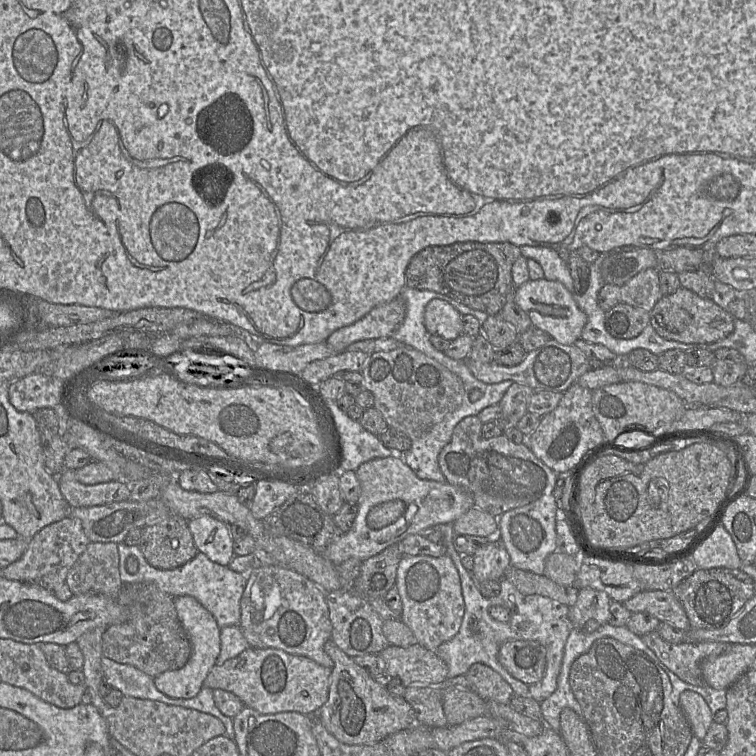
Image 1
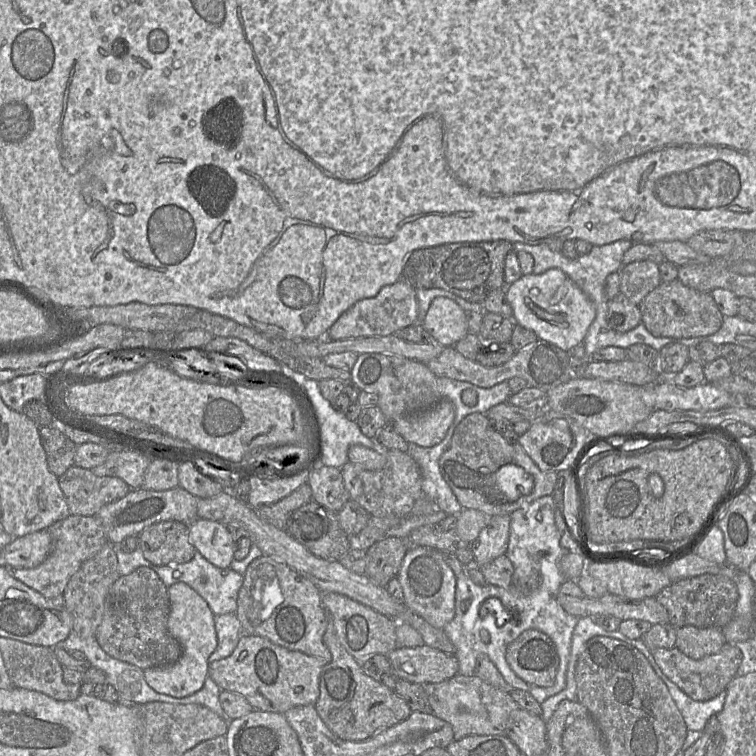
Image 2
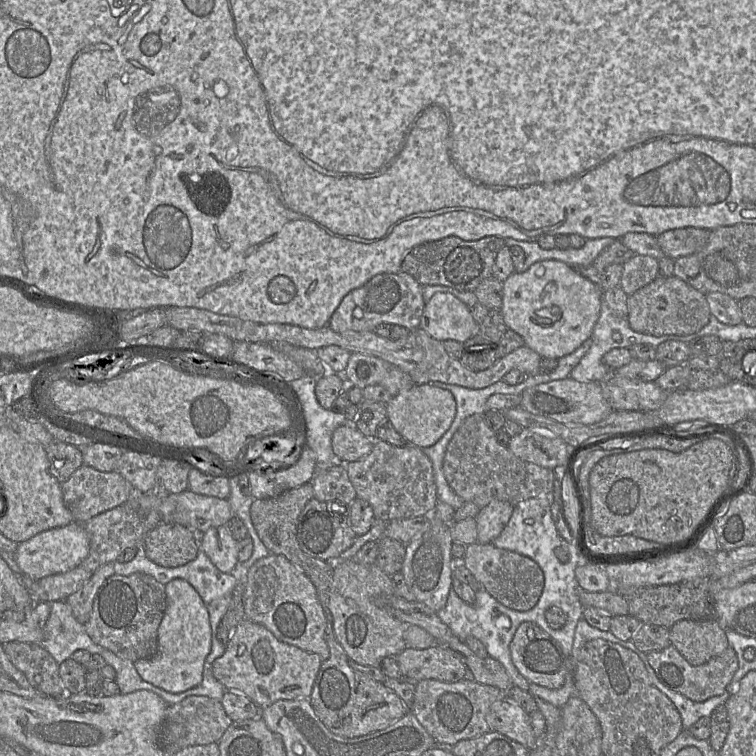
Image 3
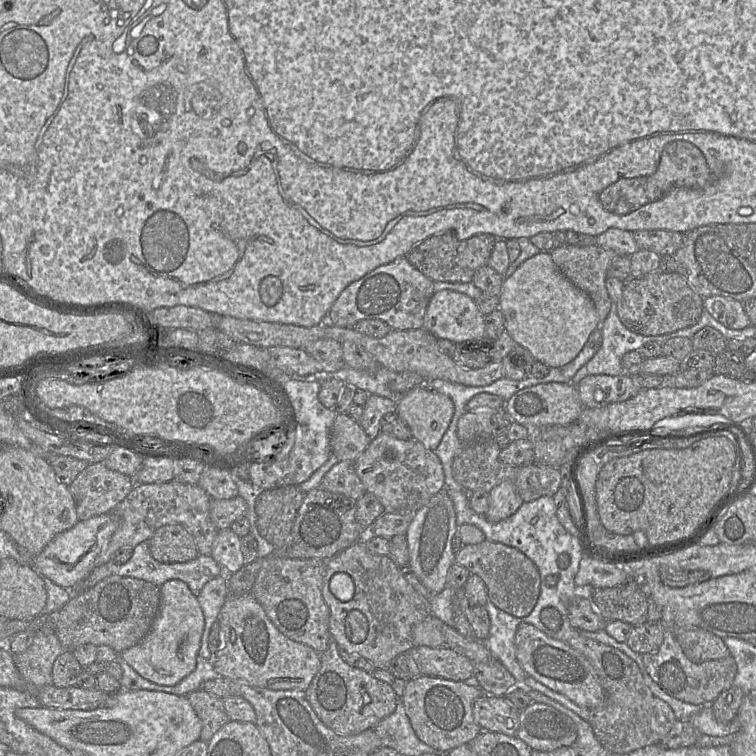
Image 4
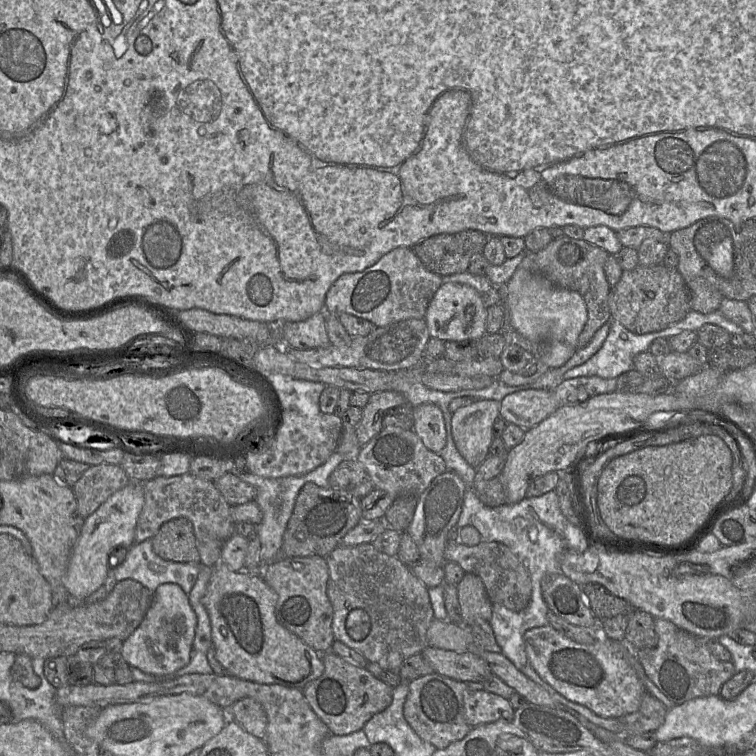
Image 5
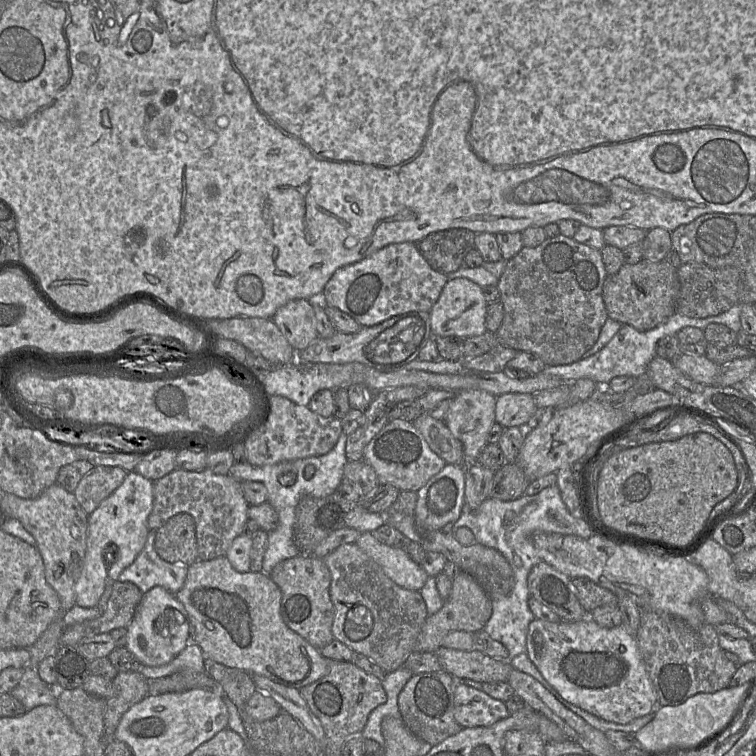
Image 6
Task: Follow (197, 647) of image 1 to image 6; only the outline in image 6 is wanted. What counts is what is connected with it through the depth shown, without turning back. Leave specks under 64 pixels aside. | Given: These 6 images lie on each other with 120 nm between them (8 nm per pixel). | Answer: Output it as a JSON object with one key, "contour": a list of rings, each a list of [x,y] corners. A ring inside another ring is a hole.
{"contour":[[[161,586],[143,594],[135,615],[127,627],[126,648],[142,665],[162,666],[170,663],[190,642],[190,622],[184,605]]]}

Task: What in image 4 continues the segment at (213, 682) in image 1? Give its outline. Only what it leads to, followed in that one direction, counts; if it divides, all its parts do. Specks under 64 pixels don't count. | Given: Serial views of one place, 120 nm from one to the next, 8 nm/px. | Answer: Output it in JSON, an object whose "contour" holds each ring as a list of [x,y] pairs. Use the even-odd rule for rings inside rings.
{"contour":[[[251,593],[228,595],[218,621],[221,642],[213,667],[222,677],[271,690],[306,691],[320,669],[320,654],[283,635]]]}

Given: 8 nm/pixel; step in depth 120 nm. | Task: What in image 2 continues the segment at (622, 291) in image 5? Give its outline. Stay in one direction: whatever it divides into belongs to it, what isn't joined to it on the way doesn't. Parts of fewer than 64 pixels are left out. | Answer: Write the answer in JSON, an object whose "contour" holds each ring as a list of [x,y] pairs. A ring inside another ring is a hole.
{"contour":[[[675,279],[661,282],[639,304],[641,322],[656,337],[694,338],[716,333],[722,325],[723,314],[710,292],[699,292]]]}

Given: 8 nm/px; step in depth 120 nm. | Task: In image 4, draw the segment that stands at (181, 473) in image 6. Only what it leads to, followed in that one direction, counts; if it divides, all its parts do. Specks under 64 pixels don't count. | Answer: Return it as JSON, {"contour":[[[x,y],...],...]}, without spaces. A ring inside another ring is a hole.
{"contour":[[[177,480],[135,484],[125,499],[111,512],[117,518],[118,528],[96,559],[95,567],[110,562],[120,548],[134,549],[139,543],[148,541],[158,528],[168,524],[184,526],[193,536],[199,554],[211,556],[213,542],[219,531],[210,520],[211,499],[199,485],[181,483]]]}

